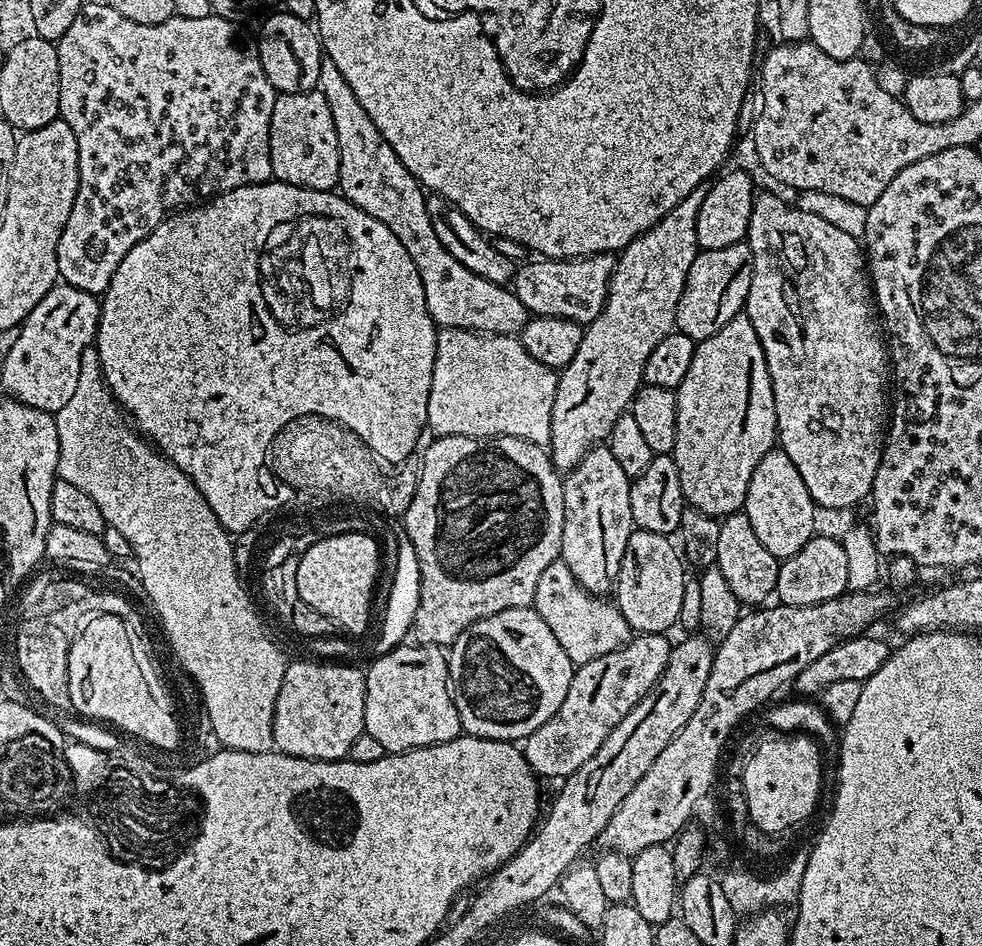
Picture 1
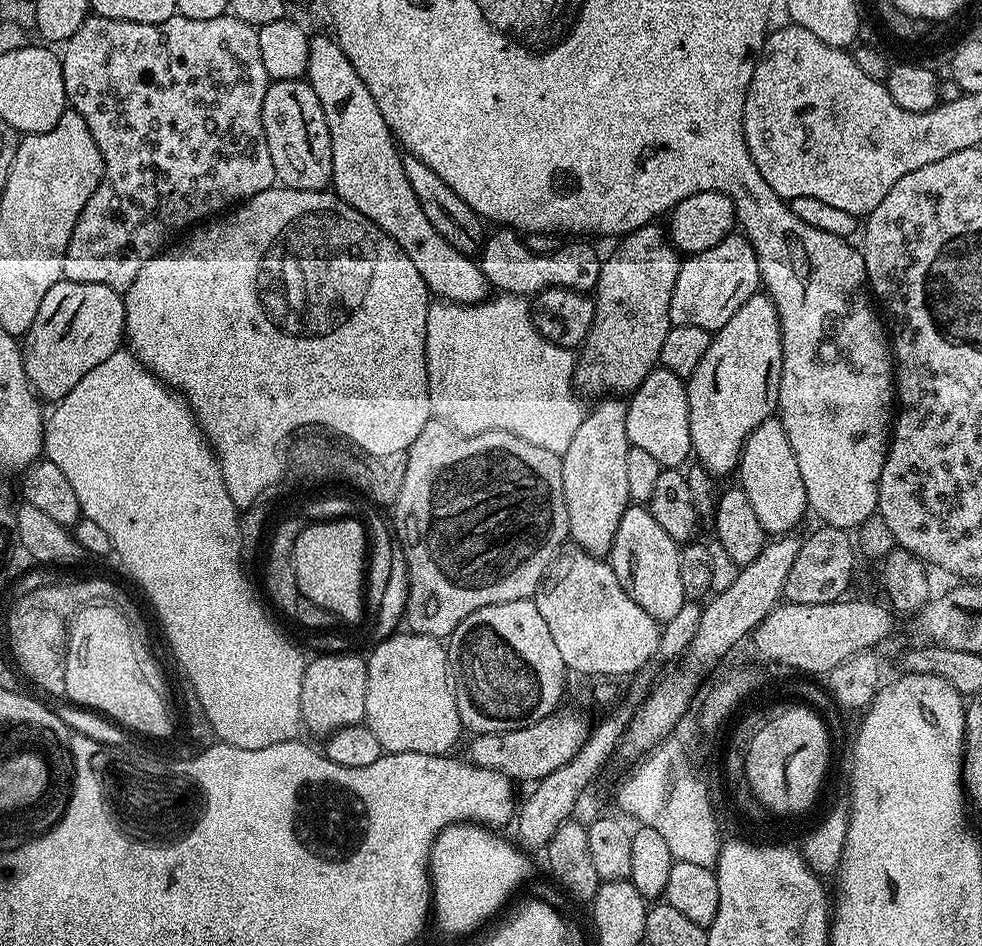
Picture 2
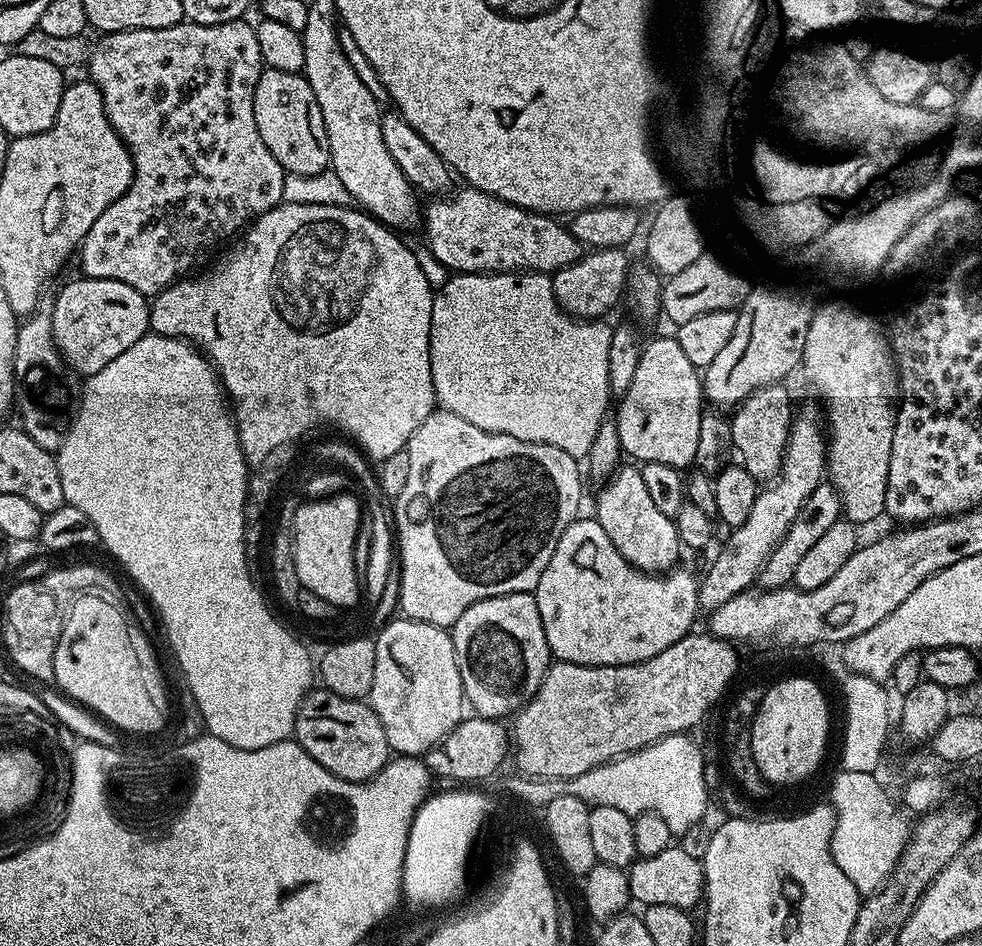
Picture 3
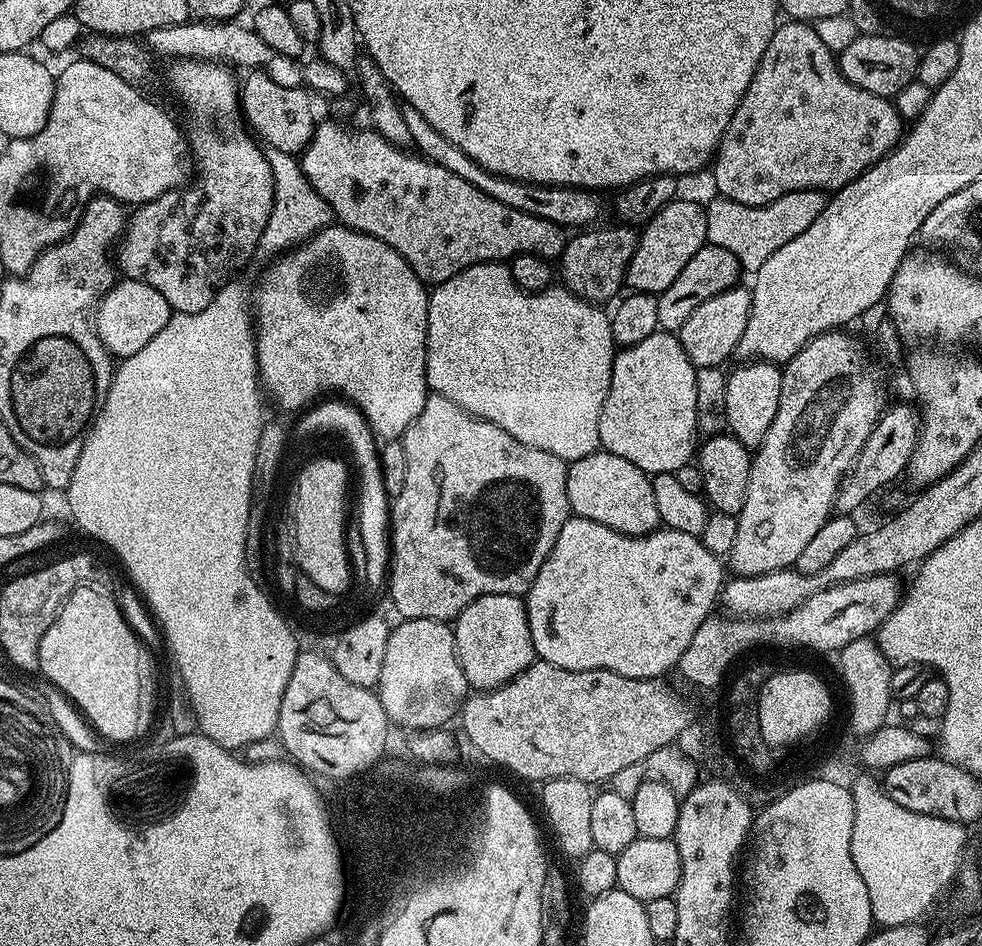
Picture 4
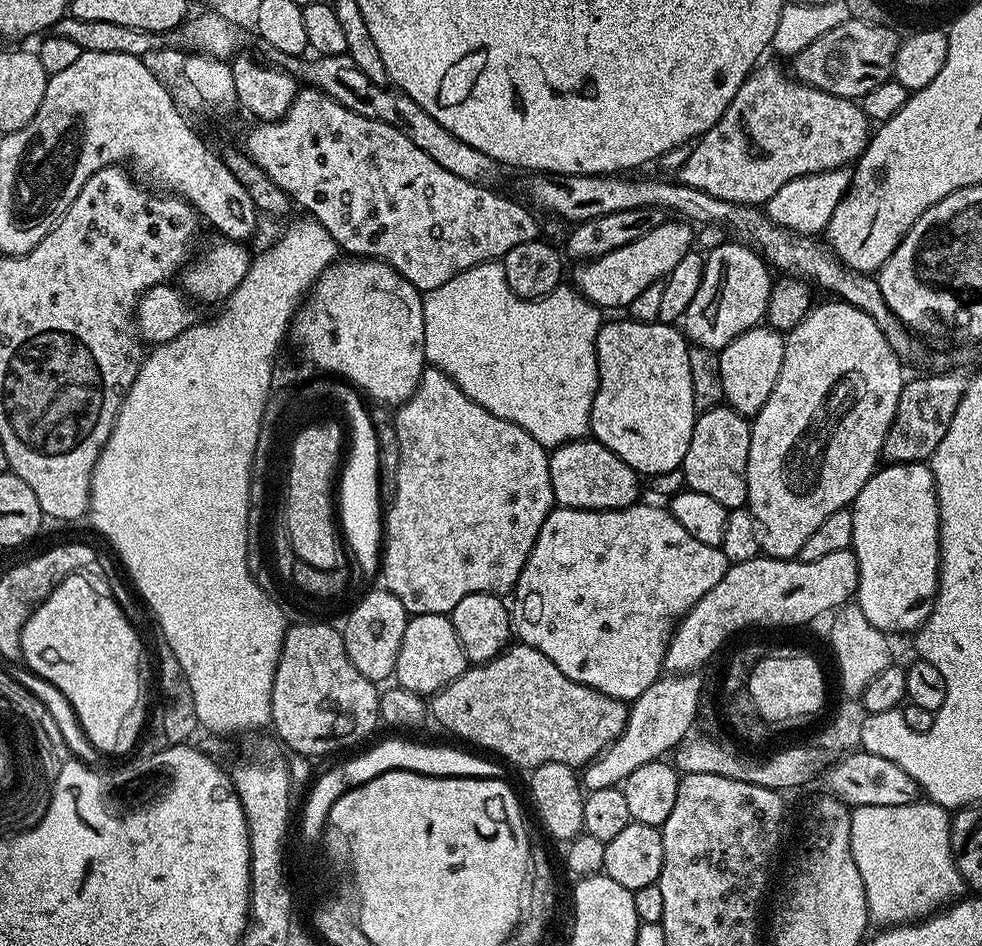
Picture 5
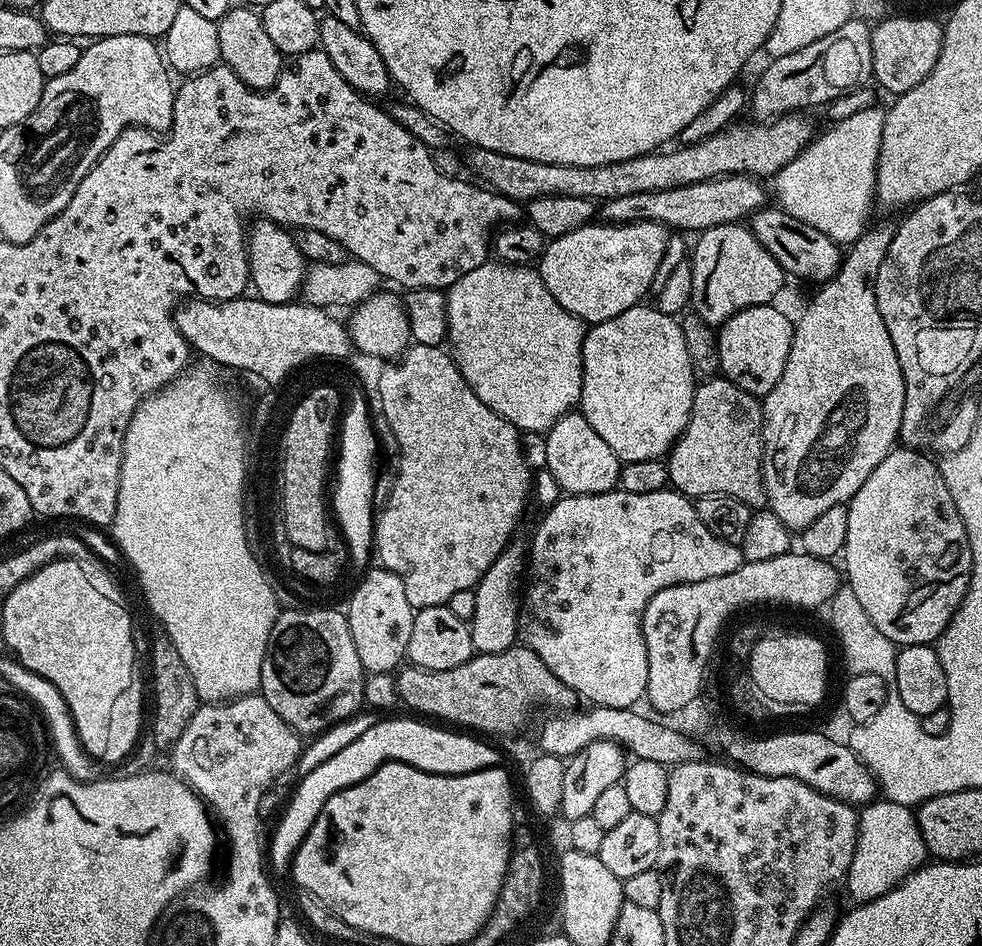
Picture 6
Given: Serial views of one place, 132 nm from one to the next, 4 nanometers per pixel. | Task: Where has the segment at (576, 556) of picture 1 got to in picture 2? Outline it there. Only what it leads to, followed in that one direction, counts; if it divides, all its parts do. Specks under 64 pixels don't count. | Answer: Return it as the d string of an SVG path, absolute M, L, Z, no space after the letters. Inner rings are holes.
M606 396L601 400L603 401L596 405L593 411L591 409L585 415L581 426L578 426L574 438L570 441L570 446L566 446L566 450L560 456L560 469L571 539L573 541L576 539L581 549L604 558L611 553L618 522L630 506L630 481L626 474L626 454L630 445L626 434L627 403L614 396Z

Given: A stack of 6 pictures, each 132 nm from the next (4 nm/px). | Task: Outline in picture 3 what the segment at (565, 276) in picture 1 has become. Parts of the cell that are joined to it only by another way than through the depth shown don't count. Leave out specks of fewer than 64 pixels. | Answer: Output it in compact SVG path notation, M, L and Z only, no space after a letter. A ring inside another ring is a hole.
M467 186L457 187L451 194L441 195L433 202L429 208L425 207L422 212L422 224L424 220L424 236L428 239L428 248L432 251L432 256L441 264L444 268L449 268L447 271L452 274L459 274L462 272L542 272L545 274L551 274L562 270L566 266L570 266L575 260L580 259L582 255L582 245L570 235L569 231L565 228L565 225L561 223L559 219L544 216L541 212L528 212L524 208L514 206L510 202L500 200L496 196L486 194L482 190L477 188L469 188Z

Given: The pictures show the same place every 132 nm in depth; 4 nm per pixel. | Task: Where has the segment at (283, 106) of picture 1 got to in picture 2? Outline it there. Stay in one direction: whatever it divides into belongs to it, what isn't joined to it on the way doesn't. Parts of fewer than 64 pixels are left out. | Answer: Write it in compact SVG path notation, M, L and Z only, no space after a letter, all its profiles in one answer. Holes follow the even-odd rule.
M307 79L272 80L262 102L262 126L266 134L266 146L274 162L277 181L290 188L301 188L304 192L319 192L332 183L332 135L326 126L326 114L320 105L318 94Z

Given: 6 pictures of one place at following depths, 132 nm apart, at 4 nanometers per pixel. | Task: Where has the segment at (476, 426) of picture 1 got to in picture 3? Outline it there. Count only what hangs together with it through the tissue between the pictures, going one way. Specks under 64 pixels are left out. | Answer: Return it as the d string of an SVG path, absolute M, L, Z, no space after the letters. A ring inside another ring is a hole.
M462 272L447 278L449 280L441 288L439 285L435 289L430 314L430 374L434 382L437 405L445 412L458 414L458 418L466 418L466 422L470 422L470 426L478 426L478 430L510 434L510 438L558 446L558 450L566 450L566 454L571 456L587 457L600 424L606 420L604 414L610 410L608 365L613 325L604 324L608 322L603 319L579 321L562 311L554 298L551 275L542 272Z

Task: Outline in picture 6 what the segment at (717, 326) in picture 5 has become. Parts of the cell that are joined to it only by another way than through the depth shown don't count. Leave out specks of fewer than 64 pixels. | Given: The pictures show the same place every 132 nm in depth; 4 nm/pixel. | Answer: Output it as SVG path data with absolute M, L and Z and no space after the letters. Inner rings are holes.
M740 222L714 226L699 233L695 240L696 245L693 243L690 248L690 263L694 278L690 308L695 315L702 317L708 324L719 326L734 314L738 314L738 310L770 304L777 299L775 296L779 294L784 280L786 281L786 274L782 270L782 266L778 266L778 262L774 262L770 250L766 250L766 246L762 246L762 242L758 242L758 238L754 238L751 227Z

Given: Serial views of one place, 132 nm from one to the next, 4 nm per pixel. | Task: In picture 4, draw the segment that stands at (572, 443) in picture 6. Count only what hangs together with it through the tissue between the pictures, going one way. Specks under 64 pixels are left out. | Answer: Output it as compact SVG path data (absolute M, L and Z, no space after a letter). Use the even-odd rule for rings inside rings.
M597 450L568 464L566 494L572 516L581 516L610 526L627 536L646 536L661 527L658 506L654 506L654 486L649 473L638 470L634 462Z

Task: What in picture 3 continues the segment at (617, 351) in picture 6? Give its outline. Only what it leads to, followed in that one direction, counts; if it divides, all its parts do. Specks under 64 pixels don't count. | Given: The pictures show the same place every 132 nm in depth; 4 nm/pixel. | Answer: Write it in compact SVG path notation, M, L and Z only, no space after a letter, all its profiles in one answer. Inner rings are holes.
M664 336L661 340L652 340L647 345L646 343L640 349L640 357L638 358L637 370L634 371L634 378L631 379L630 388L626 390L623 396L619 397L618 405L614 408L614 421L617 426L618 438L620 439L620 451L625 457L633 456L634 459L640 460L641 465L649 464L650 462L662 462L671 468L681 470L687 469L687 464L691 465L698 454L698 426L700 425L700 415L706 411L706 401L704 399L704 391L702 389L702 376L695 366L686 358L682 348L678 346L678 342L671 336Z

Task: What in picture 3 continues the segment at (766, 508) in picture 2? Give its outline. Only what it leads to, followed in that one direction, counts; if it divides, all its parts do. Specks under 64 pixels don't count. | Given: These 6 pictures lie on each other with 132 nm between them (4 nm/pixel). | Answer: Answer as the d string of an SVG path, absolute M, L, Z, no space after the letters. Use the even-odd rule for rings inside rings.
M777 382L767 388L760 388L749 394L730 416L732 425L732 447L735 455L740 455L739 463L758 482L768 482L779 476L784 465L784 451L788 445L788 431L792 428L794 411L792 400Z

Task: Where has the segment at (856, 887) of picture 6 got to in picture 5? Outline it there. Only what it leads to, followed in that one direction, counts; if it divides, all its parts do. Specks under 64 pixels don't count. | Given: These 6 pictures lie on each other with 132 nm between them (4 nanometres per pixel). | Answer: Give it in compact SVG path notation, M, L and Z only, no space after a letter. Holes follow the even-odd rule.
M931 802L906 806L858 806L851 809L850 850L866 890L868 918L876 926L911 924L961 899L966 885L952 856L952 816L949 809Z

